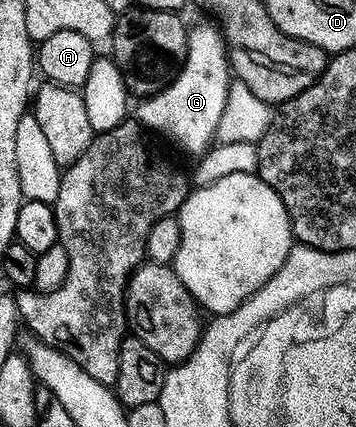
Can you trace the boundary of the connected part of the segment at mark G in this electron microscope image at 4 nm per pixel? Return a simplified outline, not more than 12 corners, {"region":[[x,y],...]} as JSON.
{"region":[[216,23],[189,28],[189,53],[147,127],[183,151],[214,143],[230,87]]}

